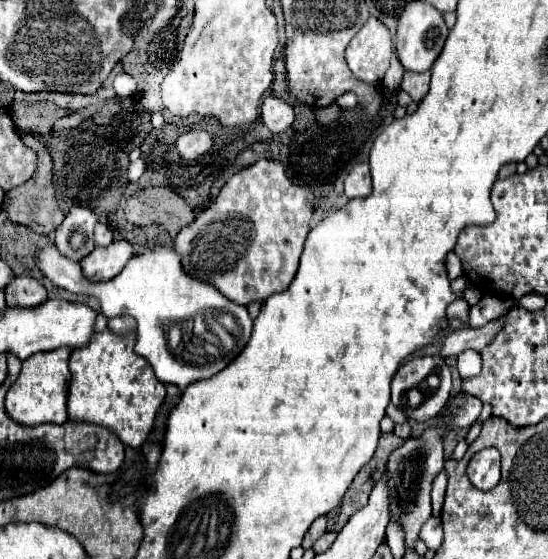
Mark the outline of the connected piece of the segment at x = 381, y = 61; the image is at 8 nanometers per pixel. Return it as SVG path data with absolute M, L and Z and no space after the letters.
M369 17L363 29L351 39L345 59L359 81L367 85L379 85L389 69L391 53L393 37L389 29L377 17Z

